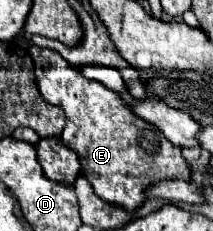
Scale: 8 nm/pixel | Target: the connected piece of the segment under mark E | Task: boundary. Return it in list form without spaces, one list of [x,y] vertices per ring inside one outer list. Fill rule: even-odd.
[[[30,46],[28,52],[34,60],[36,82],[42,98],[50,104],[60,104],[66,112],[62,142],[78,154],[82,176],[88,178],[94,192],[102,200],[134,210],[146,200],[144,190],[152,182],[164,178],[190,180],[190,168],[182,156],[182,150],[166,140],[154,124],[138,118],[120,94],[108,90],[96,80],[84,78],[80,68],[68,64],[50,48]]]

